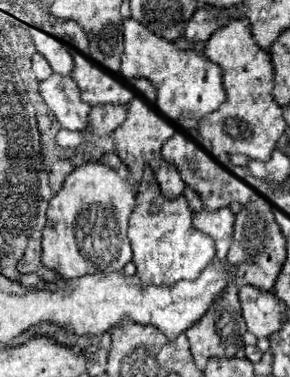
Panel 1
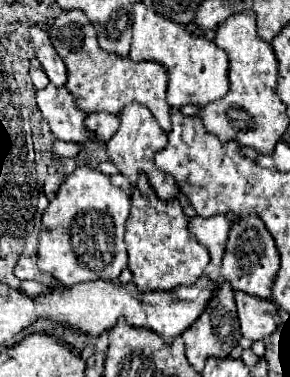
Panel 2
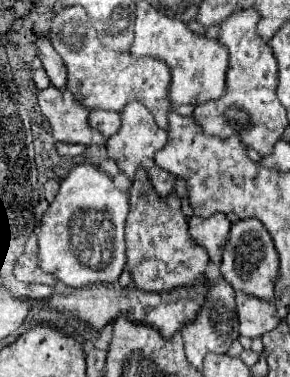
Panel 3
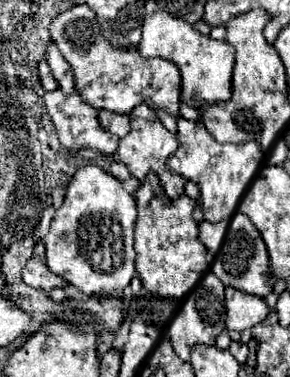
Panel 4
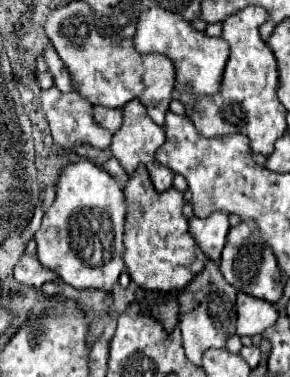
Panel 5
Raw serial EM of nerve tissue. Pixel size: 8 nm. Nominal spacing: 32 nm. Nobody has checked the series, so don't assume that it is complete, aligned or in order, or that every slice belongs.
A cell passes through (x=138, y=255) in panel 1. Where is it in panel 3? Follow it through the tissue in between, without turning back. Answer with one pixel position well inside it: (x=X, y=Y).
(x=160, y=254)

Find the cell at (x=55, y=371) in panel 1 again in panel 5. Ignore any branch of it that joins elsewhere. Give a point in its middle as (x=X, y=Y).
(x=52, y=348)

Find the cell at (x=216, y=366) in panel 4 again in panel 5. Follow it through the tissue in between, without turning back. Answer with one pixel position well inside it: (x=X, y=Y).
(x=228, y=375)

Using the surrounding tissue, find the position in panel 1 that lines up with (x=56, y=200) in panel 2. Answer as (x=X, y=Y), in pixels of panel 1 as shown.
(x=61, y=193)

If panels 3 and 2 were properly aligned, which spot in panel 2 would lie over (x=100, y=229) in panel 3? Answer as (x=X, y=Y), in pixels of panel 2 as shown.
(x=100, y=229)

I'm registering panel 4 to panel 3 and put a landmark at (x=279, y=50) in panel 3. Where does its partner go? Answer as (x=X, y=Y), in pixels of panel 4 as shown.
(x=285, y=53)

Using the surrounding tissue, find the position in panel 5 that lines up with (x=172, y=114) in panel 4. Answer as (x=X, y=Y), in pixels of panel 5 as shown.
(x=162, y=109)

